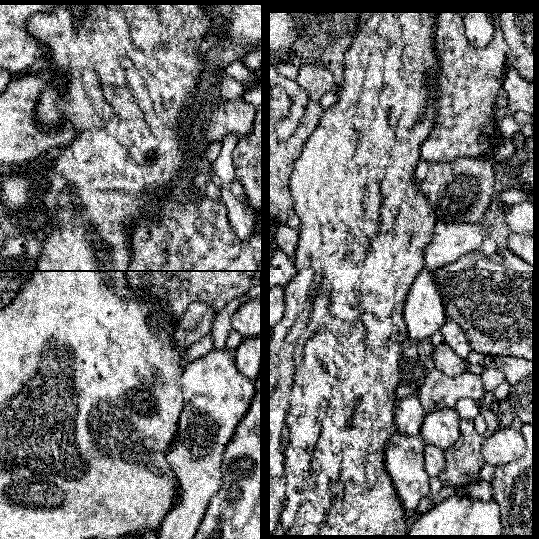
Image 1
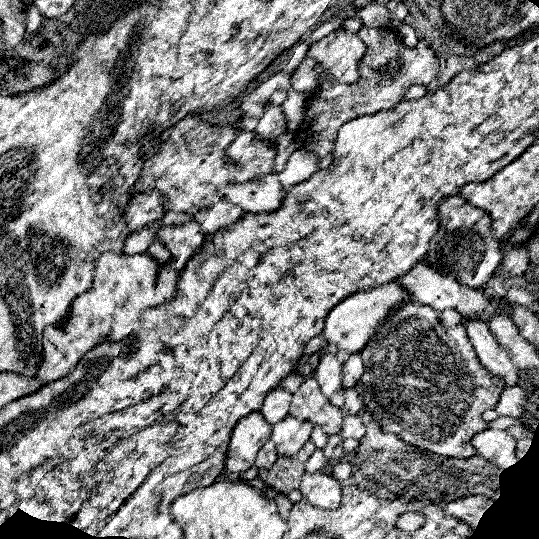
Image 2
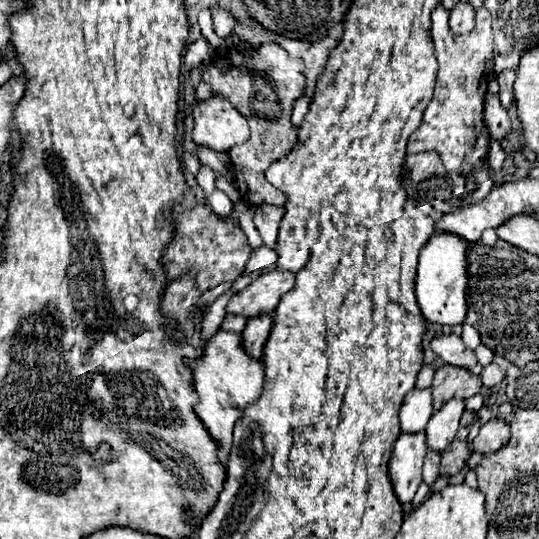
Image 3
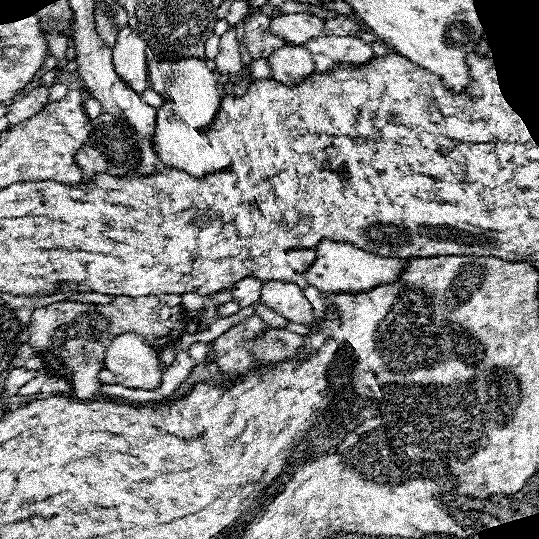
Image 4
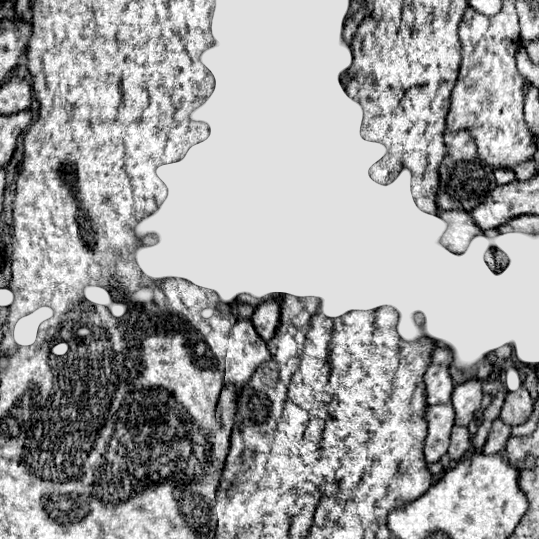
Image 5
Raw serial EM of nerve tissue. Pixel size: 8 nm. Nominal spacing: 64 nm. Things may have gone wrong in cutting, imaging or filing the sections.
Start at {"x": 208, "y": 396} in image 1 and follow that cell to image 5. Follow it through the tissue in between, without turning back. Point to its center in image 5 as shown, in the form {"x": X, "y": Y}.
{"x": 245, "y": 347}

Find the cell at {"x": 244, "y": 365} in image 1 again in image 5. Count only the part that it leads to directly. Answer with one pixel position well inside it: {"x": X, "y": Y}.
{"x": 267, "y": 318}

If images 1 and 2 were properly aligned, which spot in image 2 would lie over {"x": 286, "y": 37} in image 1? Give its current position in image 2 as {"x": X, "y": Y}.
{"x": 428, "y": 18}

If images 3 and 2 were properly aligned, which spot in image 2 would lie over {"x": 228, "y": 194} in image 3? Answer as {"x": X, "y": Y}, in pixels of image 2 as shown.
{"x": 291, "y": 118}

